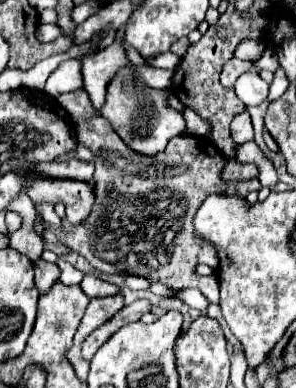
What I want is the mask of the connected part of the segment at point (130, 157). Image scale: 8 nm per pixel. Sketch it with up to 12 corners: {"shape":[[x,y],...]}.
{"shape":[[85,90],[59,96],[95,156],[95,210],[51,228],[105,274],[219,302],[215,246],[193,228],[223,154],[181,134],[131,150]]}

